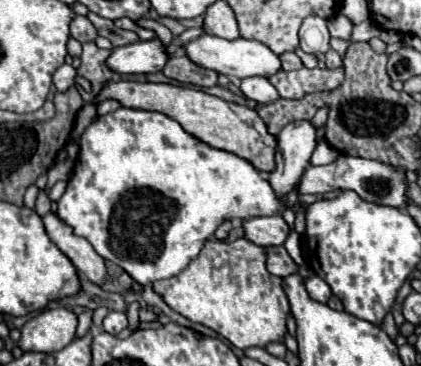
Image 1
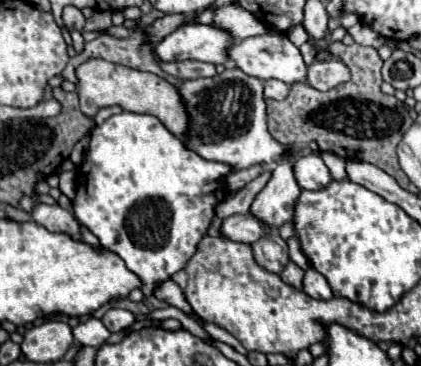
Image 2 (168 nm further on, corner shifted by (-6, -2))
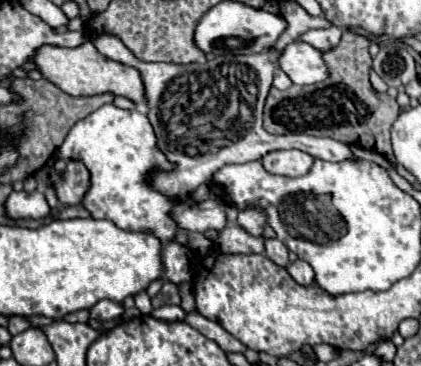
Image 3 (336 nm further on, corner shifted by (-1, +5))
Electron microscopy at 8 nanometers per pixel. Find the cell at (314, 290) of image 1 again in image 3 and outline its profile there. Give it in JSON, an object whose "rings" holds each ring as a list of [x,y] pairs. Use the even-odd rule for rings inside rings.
{"rings":[[[294,260],[292,264],[288,264],[288,274],[300,284],[300,286],[312,286],[314,284],[314,270],[310,268],[308,262],[304,260]]]}

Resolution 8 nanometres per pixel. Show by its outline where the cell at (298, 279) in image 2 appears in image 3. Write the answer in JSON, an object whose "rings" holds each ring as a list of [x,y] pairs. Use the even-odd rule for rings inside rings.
{"rings":[[[272,238],[272,240],[266,240],[266,256],[274,262],[274,264],[278,264],[278,266],[282,266],[282,268],[286,268],[288,266],[288,248],[280,242],[280,240],[276,240],[276,238]]]}

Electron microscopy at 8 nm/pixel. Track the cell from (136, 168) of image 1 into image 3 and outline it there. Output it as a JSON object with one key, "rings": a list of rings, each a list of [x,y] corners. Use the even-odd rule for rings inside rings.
{"rings":[[[104,104],[96,112],[80,120],[58,148],[68,160],[80,160],[90,172],[90,188],[82,198],[82,206],[92,218],[108,218],[124,230],[158,236],[162,248],[174,242],[178,222],[172,218],[174,200],[152,186],[150,172],[174,170],[174,164],[162,156],[154,128],[148,116],[138,110],[122,110],[114,104]]]}

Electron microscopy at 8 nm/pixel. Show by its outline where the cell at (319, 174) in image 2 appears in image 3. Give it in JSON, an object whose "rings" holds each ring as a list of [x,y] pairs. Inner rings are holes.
{"rings":[[[276,150],[262,158],[262,166],[270,174],[280,174],[280,176],[290,176],[290,178],[306,176],[312,164],[314,164],[314,158],[300,150]]]}

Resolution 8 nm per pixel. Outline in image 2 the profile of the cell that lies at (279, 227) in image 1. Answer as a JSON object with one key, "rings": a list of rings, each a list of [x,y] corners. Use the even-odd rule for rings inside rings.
{"rings":[[[249,213],[247,215],[231,215],[221,221],[221,235],[231,241],[253,243],[255,239],[265,235],[265,227]]]}

